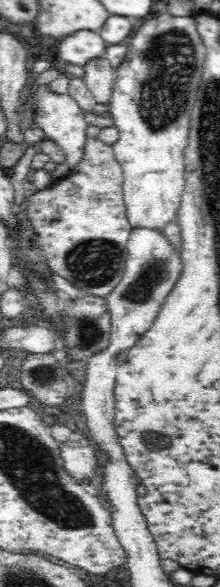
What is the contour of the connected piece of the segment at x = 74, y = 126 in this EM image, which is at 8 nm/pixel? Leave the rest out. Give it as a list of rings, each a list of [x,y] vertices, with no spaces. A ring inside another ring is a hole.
[[[40,84],[39,86],[36,87],[33,104],[34,127],[42,129],[47,140],[52,140],[58,144],[64,150],[67,159],[52,171],[52,176],[55,180],[67,176],[81,161],[85,150],[89,124],[84,120],[84,111],[70,95],[52,91],[52,87],[49,84]]]

